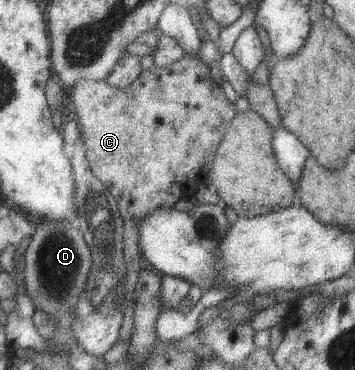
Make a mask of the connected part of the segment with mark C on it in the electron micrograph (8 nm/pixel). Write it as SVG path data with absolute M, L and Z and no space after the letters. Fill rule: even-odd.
M185 54L169 66L158 67L154 64L144 70L127 88L113 86L105 80L81 80L73 86L71 92L72 108L77 114L76 122L87 147L92 171L119 200L119 212L125 222L128 271L125 280L123 328L119 341L131 341L135 323L135 288L139 282L139 274L144 269L144 254L139 236L141 220L153 214L157 208L175 208L180 200L193 197L200 187L209 184L209 172L216 157L217 145L220 144L236 110L219 84L211 80L207 66L201 60L189 58Z

